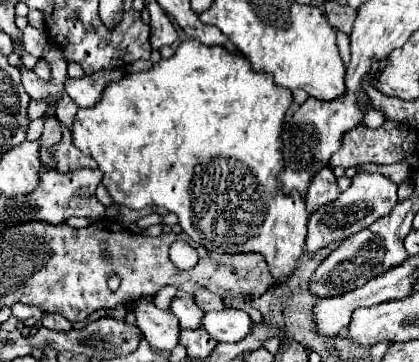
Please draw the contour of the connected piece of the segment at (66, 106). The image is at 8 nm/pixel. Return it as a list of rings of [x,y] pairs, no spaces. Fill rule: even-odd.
[[[66,94],[58,101],[56,115],[58,119],[69,129],[72,129],[73,120],[77,114],[78,106]]]

